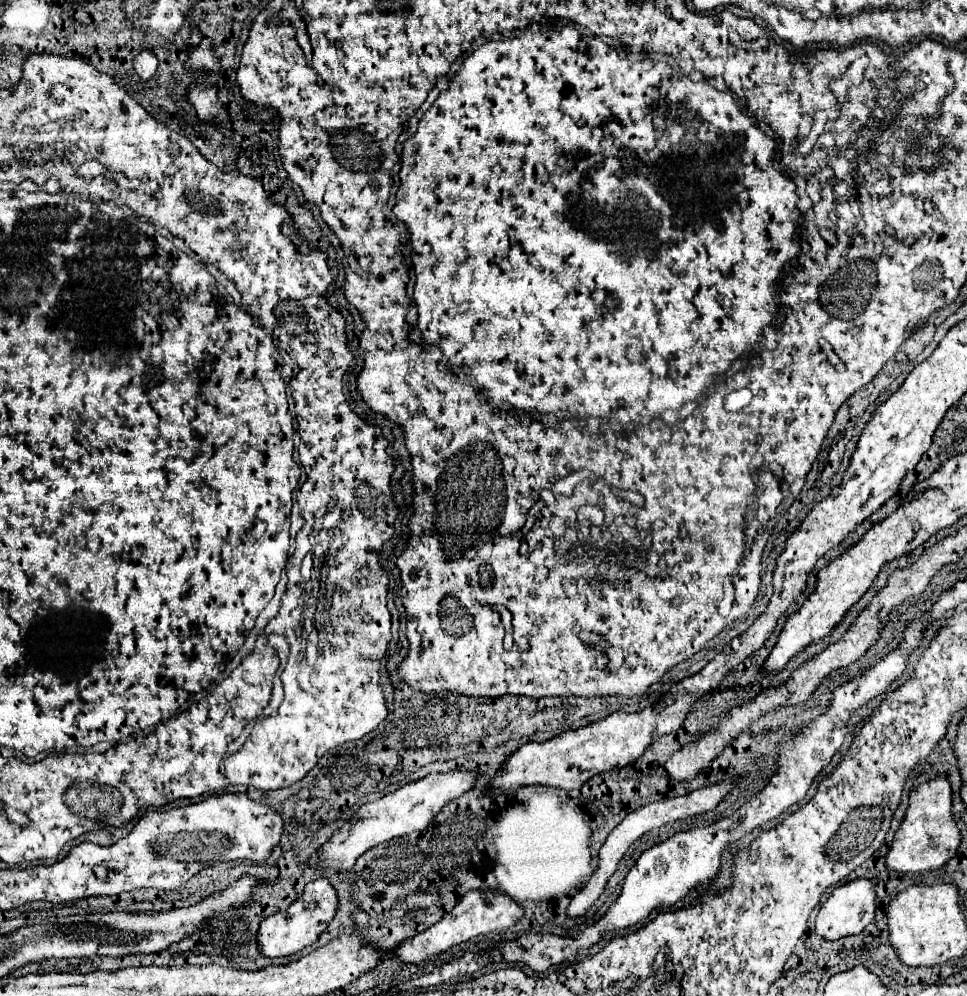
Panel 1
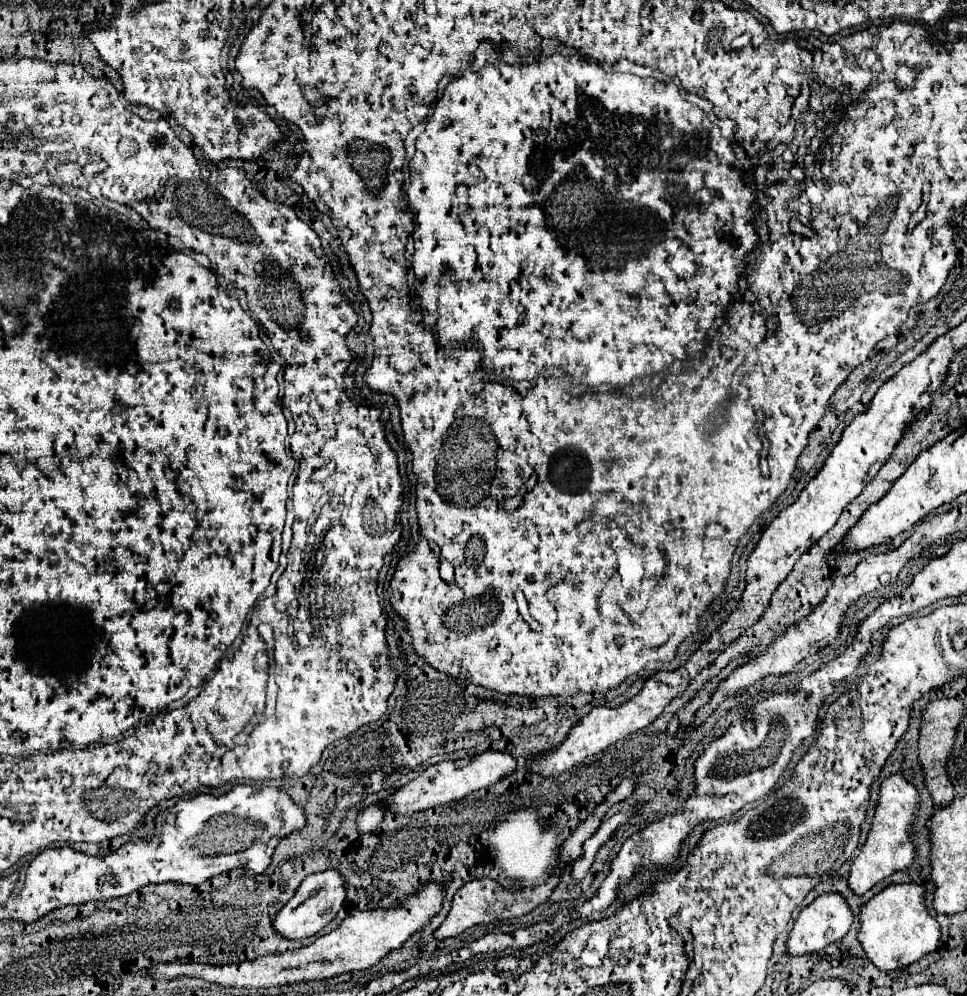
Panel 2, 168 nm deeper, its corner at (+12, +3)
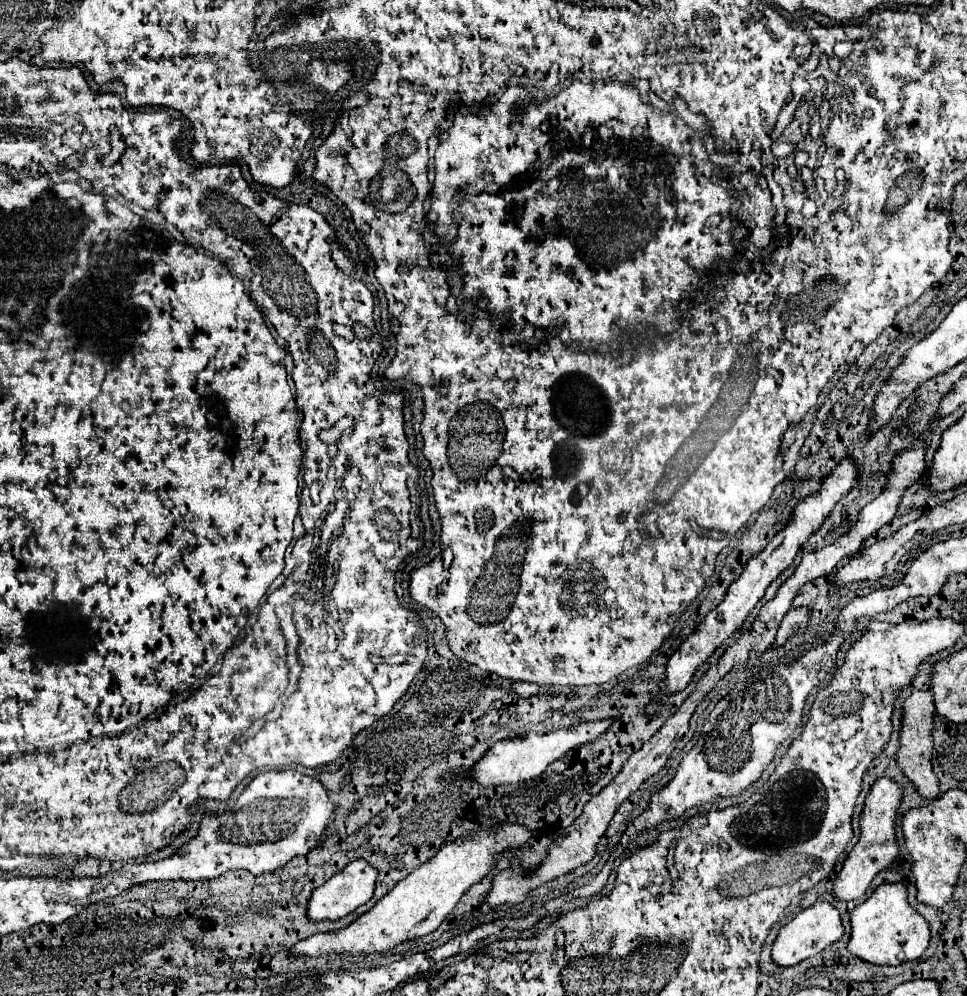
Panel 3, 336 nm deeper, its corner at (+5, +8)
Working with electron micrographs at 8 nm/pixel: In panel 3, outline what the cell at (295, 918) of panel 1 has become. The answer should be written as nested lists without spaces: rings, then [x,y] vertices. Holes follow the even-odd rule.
[[[353,860],[345,866],[343,872],[335,874],[333,878],[329,878],[323,886],[315,888],[311,900],[309,900],[309,920],[313,922],[321,922],[321,920],[339,920],[347,914],[351,914],[355,908],[363,906],[365,902],[371,900],[373,890],[375,890],[375,880],[377,880],[379,872],[375,866],[371,866],[367,860]]]

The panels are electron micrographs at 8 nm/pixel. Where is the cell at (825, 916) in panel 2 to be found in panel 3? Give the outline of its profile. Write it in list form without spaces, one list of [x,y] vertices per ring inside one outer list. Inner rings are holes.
[[[817,902],[817,904],[809,906],[807,910],[799,912],[789,924],[785,924],[779,930],[779,934],[771,946],[771,960],[777,966],[785,966],[785,968],[795,966],[801,960],[807,960],[807,958],[819,954],[829,944],[837,942],[841,936],[843,936],[843,924],[841,924],[841,916],[839,916],[837,908],[833,908],[827,902]]]

